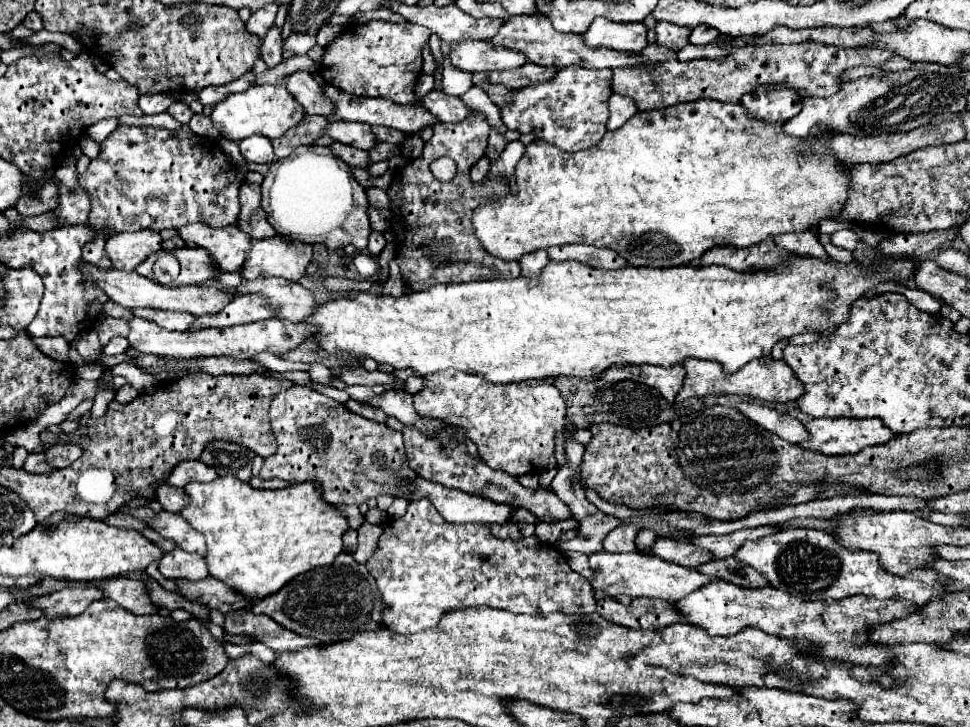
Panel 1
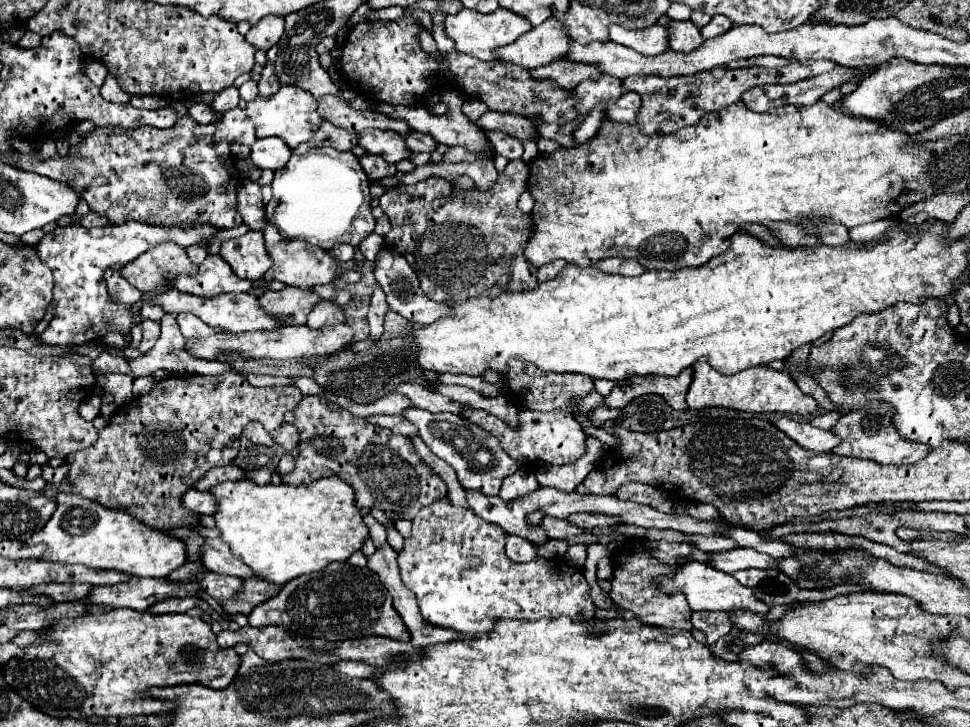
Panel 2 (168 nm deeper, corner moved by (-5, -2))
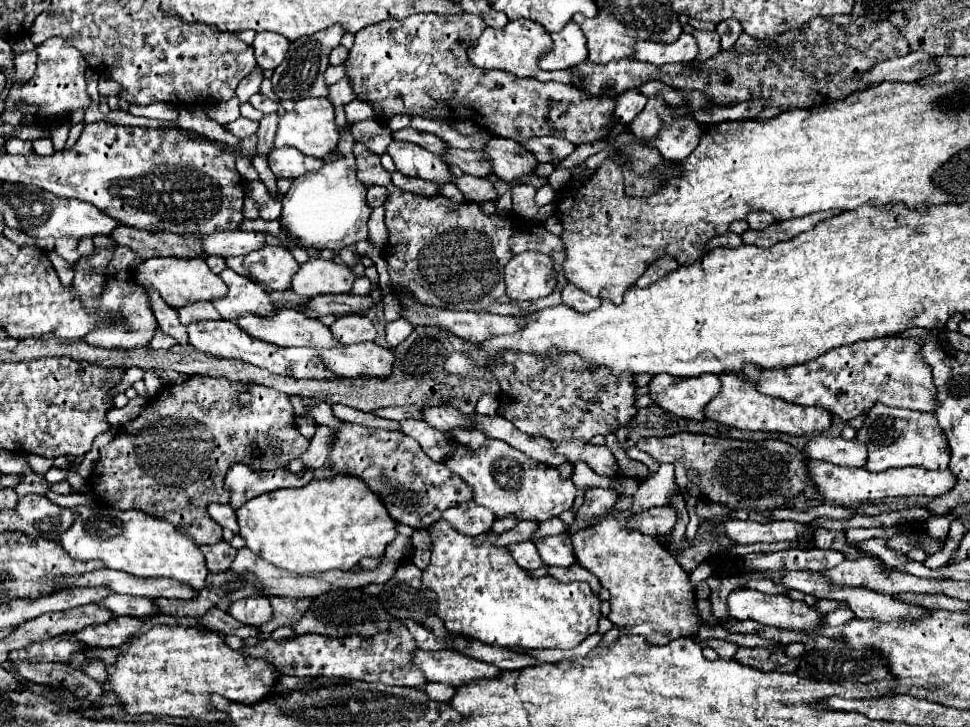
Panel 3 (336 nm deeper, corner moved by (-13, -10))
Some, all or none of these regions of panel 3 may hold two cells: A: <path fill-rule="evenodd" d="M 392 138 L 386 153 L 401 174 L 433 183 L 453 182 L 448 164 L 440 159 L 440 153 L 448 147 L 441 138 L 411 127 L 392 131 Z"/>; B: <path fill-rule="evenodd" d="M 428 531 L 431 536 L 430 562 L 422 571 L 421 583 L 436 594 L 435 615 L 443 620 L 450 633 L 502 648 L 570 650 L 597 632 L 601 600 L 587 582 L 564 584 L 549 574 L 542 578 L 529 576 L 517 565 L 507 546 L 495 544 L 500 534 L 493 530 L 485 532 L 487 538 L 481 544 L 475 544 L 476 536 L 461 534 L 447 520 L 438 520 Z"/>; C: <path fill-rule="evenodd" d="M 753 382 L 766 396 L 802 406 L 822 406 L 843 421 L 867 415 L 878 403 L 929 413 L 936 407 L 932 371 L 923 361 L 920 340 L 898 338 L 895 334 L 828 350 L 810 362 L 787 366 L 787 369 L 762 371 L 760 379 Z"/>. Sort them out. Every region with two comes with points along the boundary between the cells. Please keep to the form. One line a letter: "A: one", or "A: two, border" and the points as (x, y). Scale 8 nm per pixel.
A: two, border (393, 140), (411, 141), (439, 155)
B: one
C: one

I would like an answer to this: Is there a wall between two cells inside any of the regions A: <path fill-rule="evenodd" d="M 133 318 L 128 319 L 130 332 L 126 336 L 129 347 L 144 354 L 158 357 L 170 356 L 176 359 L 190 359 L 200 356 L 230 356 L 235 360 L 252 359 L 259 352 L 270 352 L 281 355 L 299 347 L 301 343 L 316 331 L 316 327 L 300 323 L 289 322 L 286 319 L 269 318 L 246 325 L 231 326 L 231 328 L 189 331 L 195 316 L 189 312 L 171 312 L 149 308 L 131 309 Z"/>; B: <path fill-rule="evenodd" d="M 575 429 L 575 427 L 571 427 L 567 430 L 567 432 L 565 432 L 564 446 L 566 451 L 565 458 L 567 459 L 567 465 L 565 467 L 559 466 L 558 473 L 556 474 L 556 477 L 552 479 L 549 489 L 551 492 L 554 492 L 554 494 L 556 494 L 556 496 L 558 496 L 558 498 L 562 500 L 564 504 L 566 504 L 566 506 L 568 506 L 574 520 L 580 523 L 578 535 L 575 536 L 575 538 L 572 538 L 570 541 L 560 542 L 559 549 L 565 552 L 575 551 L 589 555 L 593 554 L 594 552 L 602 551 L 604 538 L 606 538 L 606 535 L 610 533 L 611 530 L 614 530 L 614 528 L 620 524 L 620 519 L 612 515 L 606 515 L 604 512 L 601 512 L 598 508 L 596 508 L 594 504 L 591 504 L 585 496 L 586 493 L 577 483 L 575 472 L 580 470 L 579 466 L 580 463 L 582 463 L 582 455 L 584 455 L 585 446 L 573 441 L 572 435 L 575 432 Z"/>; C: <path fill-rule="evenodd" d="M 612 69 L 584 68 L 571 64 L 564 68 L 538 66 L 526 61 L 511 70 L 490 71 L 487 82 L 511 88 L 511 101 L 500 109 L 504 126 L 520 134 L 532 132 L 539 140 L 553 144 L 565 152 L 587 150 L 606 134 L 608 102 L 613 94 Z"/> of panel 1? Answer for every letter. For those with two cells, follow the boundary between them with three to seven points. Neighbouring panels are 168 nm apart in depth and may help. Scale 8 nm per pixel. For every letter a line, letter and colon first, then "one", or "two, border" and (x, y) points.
A: two, border (133, 317), (137, 316), (148, 319), (170, 330), (188, 331)
B: one
C: two, border (557, 69), (544, 82), (532, 83), (529, 86), (512, 90)

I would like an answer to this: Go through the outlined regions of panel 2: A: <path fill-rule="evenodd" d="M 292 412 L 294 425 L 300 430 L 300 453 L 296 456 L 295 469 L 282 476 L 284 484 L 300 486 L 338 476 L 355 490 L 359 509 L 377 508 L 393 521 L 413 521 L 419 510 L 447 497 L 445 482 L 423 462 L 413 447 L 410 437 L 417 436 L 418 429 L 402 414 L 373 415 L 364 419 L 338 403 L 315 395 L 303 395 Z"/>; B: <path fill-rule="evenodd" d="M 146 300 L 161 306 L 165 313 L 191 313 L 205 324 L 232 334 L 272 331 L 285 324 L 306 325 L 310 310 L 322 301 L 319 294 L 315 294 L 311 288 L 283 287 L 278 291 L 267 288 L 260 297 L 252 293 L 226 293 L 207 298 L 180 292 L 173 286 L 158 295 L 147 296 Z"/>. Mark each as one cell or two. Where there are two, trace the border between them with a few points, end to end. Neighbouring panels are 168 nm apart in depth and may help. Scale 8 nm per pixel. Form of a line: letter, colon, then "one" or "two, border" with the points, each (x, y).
A: two, border (365, 421), (387, 427), (394, 433), (409, 437)
B: two, border (259, 297), (259, 304), (284, 324)

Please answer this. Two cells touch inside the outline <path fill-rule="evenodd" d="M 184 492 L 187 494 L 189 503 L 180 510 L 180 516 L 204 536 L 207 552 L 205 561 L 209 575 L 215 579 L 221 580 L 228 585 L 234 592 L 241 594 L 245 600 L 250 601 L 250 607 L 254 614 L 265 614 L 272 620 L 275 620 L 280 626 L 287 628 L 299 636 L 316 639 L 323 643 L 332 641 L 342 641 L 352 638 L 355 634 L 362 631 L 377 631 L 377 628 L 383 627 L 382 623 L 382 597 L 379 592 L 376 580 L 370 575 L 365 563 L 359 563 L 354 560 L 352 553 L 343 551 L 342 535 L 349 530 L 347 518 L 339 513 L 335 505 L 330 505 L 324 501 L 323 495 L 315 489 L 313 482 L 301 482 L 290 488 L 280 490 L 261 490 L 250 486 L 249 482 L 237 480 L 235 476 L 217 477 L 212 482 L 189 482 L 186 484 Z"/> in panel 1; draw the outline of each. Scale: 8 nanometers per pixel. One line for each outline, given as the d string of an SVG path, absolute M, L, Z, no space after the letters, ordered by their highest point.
M228 475L208 483L192 481L183 489L189 503L179 514L205 538L209 575L249 600L250 606L275 594L295 576L331 564L343 552L342 535L349 530L347 518L337 511L335 505L324 501L313 482L301 482L280 490L261 490Z
M345 551L331 564L295 576L278 592L250 607L254 614L265 614L287 630L323 643L347 640L358 632L377 631L384 626L382 597L376 580L365 563L359 563L352 553Z

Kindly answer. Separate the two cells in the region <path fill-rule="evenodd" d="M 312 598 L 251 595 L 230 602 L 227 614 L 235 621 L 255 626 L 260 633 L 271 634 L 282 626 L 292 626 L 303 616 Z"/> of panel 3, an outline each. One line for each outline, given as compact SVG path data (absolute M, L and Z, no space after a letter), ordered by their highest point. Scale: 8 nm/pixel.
M251 595L230 602L226 612L235 621L255 627L270 621L272 616L272 608L266 595Z
M268 597L272 608L272 616L270 621L256 626L256 630L260 633L271 634L277 628L282 626L292 626L303 616L304 611L308 610L308 606L312 603L312 598L293 598L293 597Z

